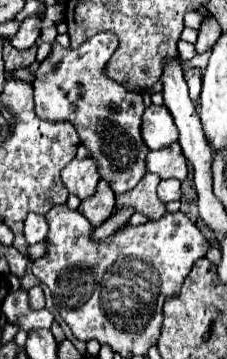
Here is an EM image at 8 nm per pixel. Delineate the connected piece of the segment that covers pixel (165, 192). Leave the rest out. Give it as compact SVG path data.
M168 178L168 180L160 180L158 184L158 198L166 204L172 200L180 200L180 180Z

